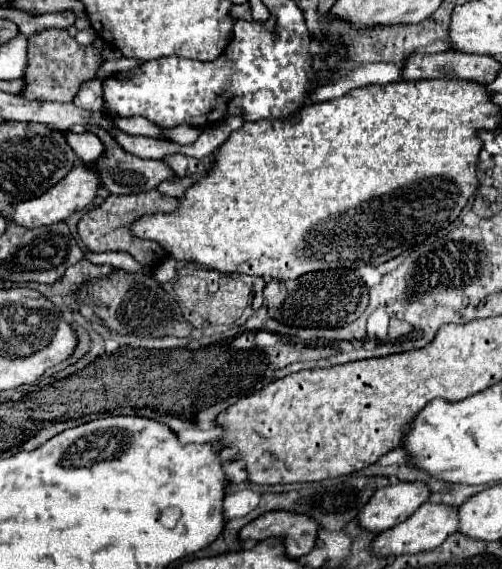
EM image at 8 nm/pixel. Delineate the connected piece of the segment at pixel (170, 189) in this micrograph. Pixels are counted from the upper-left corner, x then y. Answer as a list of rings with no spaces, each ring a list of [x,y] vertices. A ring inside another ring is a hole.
[[[173,177],[169,181],[159,183],[157,191],[161,191],[163,195],[169,195],[169,197],[181,197],[191,183],[193,183],[193,179],[189,179],[189,177]]]

